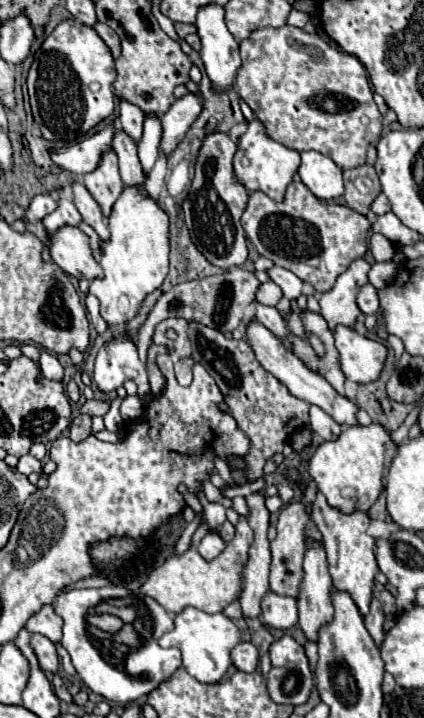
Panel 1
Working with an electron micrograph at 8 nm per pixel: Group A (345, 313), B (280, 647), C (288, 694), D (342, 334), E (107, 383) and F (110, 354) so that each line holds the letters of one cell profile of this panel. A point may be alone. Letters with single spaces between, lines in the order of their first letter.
A
B C
D
E F

